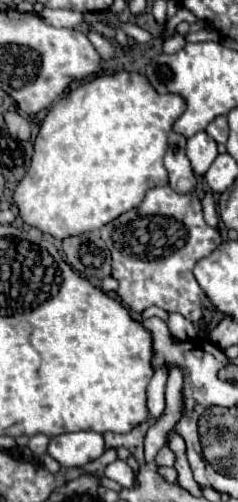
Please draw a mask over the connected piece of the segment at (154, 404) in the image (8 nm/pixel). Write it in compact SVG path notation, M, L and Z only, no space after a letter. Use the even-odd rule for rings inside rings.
M155 369L155 375L147 387L147 407L151 417L161 417L165 411L165 383L167 383L167 369Z

